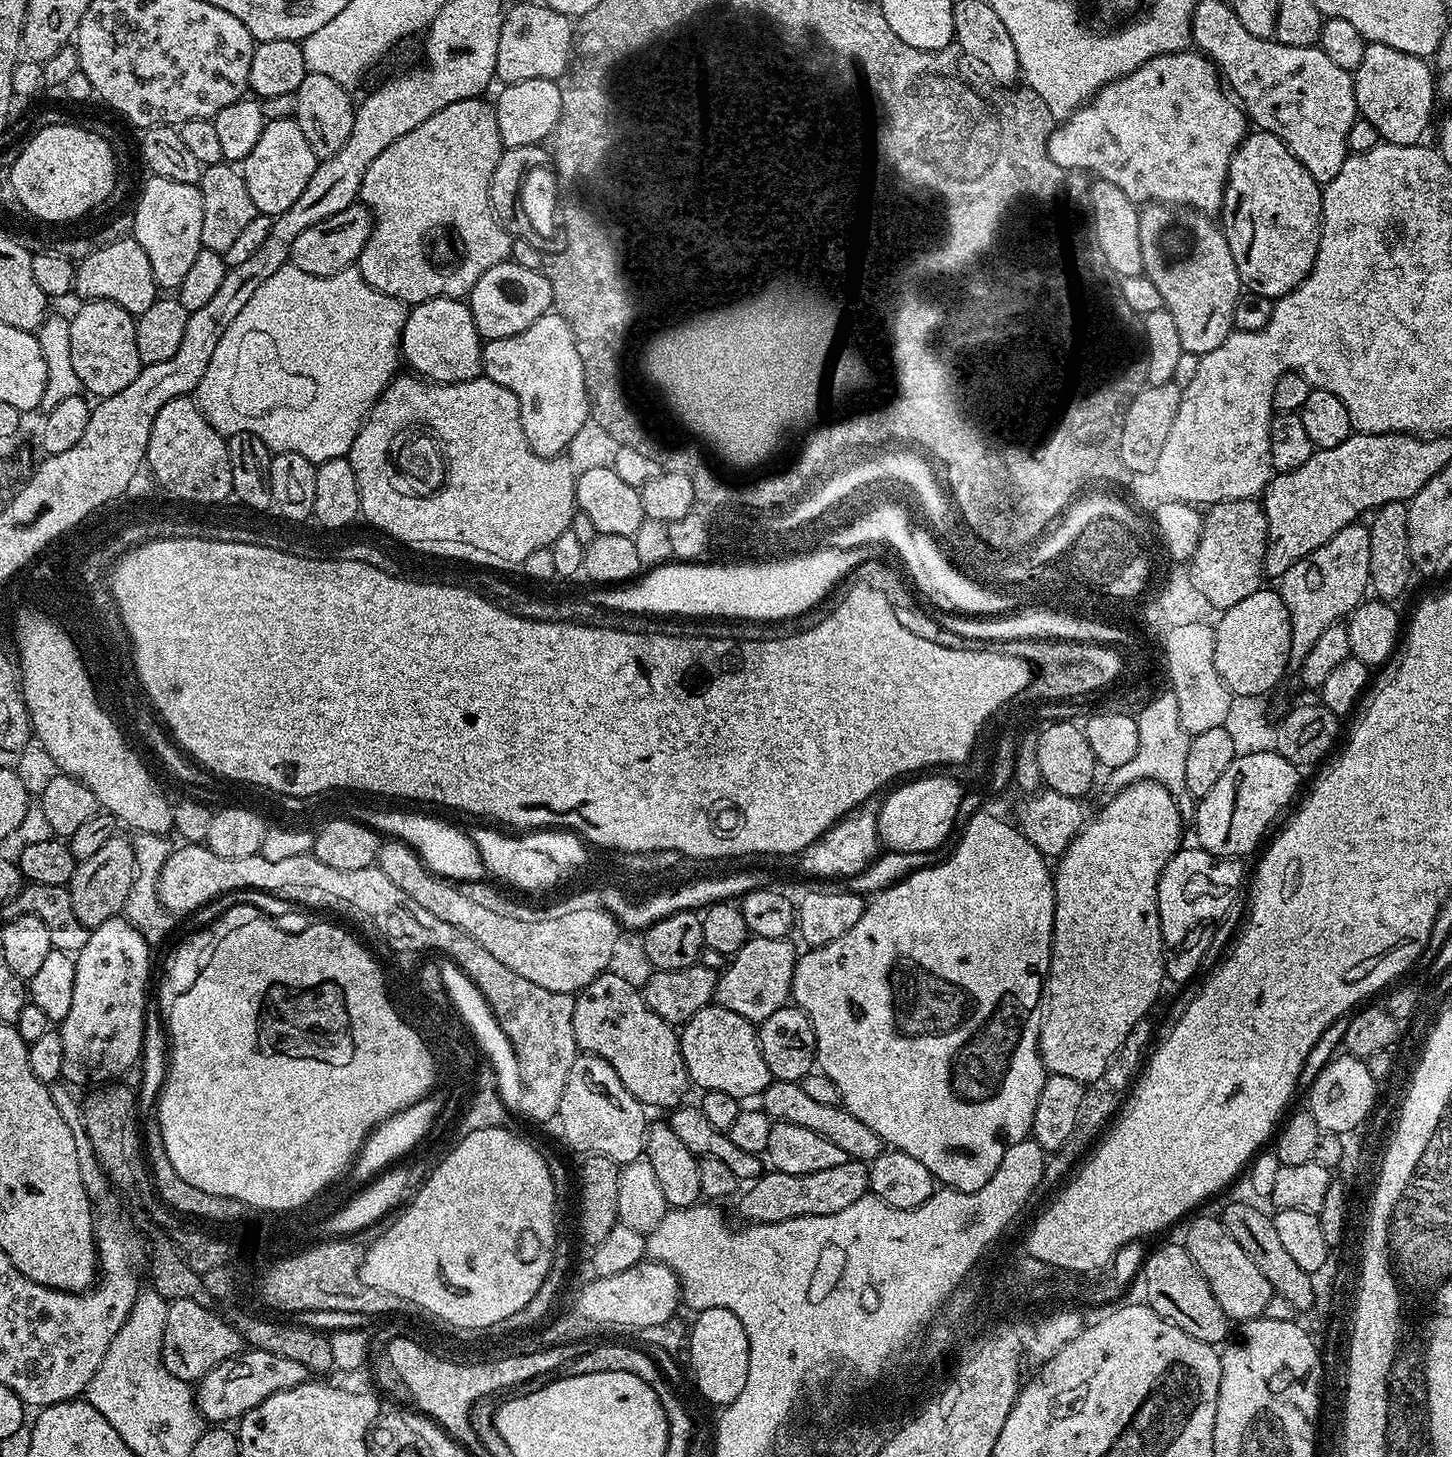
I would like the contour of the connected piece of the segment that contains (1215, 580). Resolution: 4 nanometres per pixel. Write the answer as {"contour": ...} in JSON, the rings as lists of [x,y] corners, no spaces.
{"contour":[[[1259,499],[1223,500],[1211,505],[1203,513],[1200,541],[1187,561],[1186,569],[1189,580],[1194,584],[1194,590],[1212,610],[1223,610],[1230,606],[1238,606],[1242,598],[1250,598],[1262,587],[1264,576],[1264,555],[1266,554],[1266,538],[1268,537],[1268,523],[1264,513],[1264,505]]]}

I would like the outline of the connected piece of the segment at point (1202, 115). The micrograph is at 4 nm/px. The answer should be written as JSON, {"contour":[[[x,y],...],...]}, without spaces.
{"contour":[[[1199,50],[1175,52],[1150,58],[1130,75],[1102,85],[1087,104],[1053,127],[1048,153],[1066,170],[1081,168],[1084,172],[1092,171],[1097,180],[1114,182],[1137,205],[1155,202],[1216,214],[1224,203],[1224,183],[1232,155],[1246,135],[1244,124],[1246,113],[1222,87],[1216,65]]]}

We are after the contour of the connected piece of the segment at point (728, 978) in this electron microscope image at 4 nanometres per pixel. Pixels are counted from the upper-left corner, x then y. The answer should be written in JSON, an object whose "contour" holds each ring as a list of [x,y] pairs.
{"contour":[[[761,936],[749,938],[717,975],[715,1003],[753,1022],[770,1018],[774,1010],[785,1007],[792,995],[794,966],[798,959],[798,948],[790,941],[788,938]]]}

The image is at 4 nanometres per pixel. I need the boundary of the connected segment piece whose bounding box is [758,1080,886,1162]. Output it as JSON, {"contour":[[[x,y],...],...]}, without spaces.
{"contour":[[[773,1080],[766,1086],[766,1090],[760,1093],[758,1104],[773,1122],[781,1120],[782,1122],[790,1122],[794,1126],[806,1126],[806,1130],[814,1130],[814,1134],[819,1134],[821,1138],[827,1138],[829,1142],[834,1142],[834,1146],[840,1147],[842,1154],[846,1154],[850,1160],[871,1162],[885,1151],[884,1141],[880,1139],[878,1134],[874,1134],[874,1130],[870,1130],[870,1126],[866,1126],[866,1122],[858,1122],[858,1118],[854,1118],[854,1114],[850,1114],[840,1104],[826,1106],[823,1102],[809,1098],[806,1095],[806,1090],[802,1090],[802,1086],[795,1080]]]}

